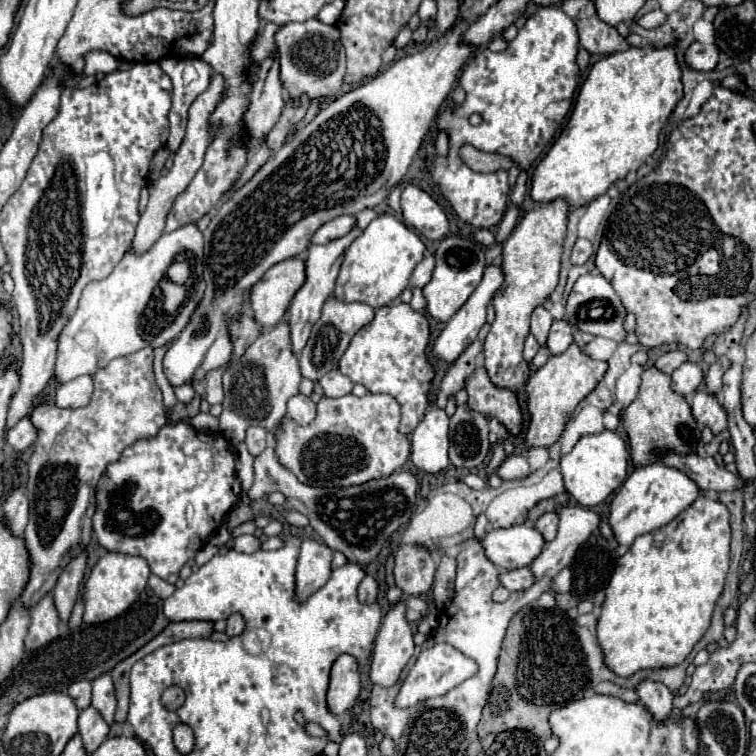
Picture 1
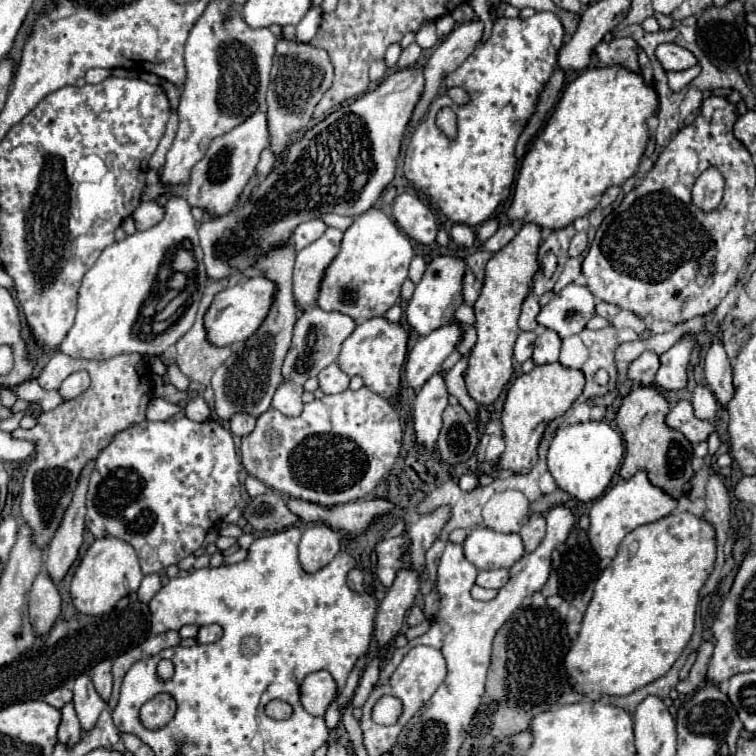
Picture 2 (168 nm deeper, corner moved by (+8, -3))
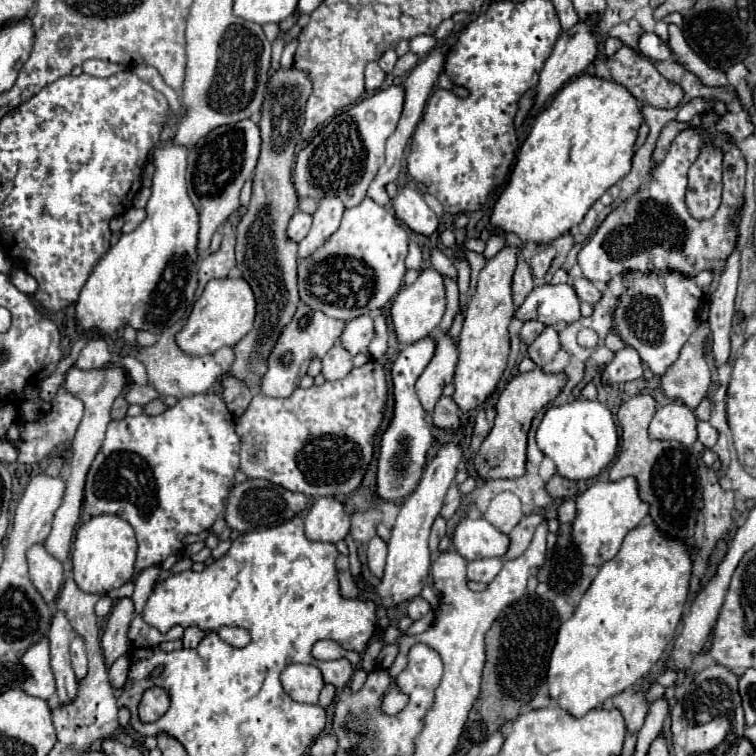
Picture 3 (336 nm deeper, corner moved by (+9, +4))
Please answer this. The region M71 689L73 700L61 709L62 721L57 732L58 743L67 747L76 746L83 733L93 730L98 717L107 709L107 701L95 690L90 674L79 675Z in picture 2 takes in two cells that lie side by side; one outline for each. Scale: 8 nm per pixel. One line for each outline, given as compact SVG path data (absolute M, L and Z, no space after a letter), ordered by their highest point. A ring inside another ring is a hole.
M90 674L79 675L73 681L71 689L72 703L78 715L81 730L83 733L93 730L98 722L98 717L104 709L107 709L107 701L102 700L98 691L95 690Z
M66 703L61 712L62 721L60 721L57 732L58 743L62 743L63 746L74 747L82 739L83 731L81 730L73 703Z

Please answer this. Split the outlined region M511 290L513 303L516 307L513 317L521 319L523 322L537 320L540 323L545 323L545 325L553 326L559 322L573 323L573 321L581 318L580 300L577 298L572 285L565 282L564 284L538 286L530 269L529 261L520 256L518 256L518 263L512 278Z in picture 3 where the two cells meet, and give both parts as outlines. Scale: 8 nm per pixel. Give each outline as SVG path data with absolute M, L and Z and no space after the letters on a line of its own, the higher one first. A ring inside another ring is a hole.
M518 256L518 263L512 278L512 299L515 307L520 307L531 293L532 289L537 286L534 275L530 269L527 259Z
M565 282L564 284L545 284L543 286L535 286L531 293L527 295L520 307L515 308L513 317L521 319L523 322L537 320L545 325L553 326L559 322L564 324L573 323L581 318L580 300L577 298L575 289L572 285Z

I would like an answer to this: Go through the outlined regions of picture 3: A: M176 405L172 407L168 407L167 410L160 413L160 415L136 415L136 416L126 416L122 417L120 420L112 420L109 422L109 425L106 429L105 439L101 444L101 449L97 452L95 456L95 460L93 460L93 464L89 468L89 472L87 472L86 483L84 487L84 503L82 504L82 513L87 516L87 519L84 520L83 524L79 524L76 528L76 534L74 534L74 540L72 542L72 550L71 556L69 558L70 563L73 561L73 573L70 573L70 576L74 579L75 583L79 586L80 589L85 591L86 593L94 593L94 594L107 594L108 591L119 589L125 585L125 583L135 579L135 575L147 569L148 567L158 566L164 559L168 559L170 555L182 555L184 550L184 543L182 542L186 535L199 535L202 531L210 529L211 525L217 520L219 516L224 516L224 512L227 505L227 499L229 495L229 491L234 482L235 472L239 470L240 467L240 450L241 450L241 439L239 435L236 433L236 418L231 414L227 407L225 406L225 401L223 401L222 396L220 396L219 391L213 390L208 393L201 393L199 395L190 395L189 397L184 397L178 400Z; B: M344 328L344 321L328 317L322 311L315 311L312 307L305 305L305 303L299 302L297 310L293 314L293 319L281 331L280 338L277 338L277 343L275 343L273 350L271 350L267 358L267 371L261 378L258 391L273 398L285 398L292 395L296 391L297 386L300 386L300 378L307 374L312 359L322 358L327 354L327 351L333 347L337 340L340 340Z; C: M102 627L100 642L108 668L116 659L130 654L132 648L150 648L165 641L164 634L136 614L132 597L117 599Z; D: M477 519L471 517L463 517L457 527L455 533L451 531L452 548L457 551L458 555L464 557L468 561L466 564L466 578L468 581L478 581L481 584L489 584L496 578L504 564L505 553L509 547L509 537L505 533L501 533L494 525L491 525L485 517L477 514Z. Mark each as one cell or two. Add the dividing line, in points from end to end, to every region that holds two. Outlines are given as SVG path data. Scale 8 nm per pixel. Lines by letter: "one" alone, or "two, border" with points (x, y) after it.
A: two, border (87, 517), (113, 513), (130, 525), (137, 544), (134, 560), (137, 572)
B: one
C: two, border (135, 613), (130, 620), (127, 630), (127, 639), (132, 647)
D: two, border (501, 558), (497, 556), (474, 558), (468, 562)

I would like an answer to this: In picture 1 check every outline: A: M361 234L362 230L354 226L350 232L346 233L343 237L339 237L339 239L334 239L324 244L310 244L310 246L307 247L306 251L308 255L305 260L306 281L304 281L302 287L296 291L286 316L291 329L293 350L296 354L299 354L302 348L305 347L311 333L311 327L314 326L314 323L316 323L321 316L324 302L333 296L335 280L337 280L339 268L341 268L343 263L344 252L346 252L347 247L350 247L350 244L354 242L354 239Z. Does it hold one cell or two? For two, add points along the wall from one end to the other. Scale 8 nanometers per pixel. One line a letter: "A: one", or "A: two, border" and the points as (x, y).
A: one

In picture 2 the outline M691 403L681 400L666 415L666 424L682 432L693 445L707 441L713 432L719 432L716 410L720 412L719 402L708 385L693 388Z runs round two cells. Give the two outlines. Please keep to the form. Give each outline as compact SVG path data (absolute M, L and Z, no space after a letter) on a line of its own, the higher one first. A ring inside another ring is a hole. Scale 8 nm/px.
M696 385L693 388L692 406L694 415L704 420L716 421L716 410L720 412L719 402L708 385Z
M681 400L666 415L666 424L682 432L693 445L707 441L713 432L719 432L716 421L704 420L694 415L692 403Z

